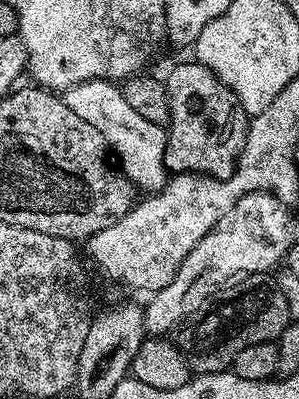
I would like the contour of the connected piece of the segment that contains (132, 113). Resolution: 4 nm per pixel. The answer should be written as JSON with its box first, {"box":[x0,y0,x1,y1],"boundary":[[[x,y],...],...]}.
{"box":[62,80,169,195],"boundary":[[[89,80],[66,90],[62,99],[85,123],[92,123],[101,132],[114,158],[116,155],[118,159],[118,168],[140,192],[149,195],[162,192],[169,180],[169,170],[164,163],[166,128],[142,117],[139,109],[134,103],[132,105],[119,88],[112,81]]]}

